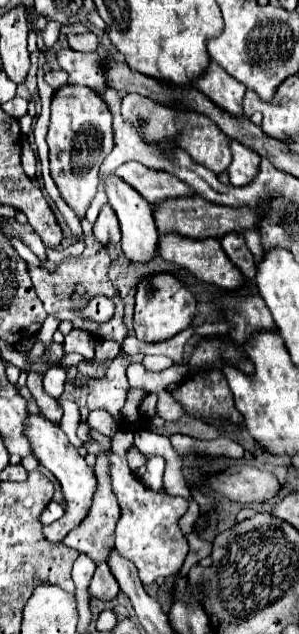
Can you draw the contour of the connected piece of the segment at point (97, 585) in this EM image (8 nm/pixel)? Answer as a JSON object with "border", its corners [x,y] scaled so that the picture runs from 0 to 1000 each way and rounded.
{"border":[[[358,888],[324,891],[318,907],[304,913],[304,923],[298,923],[298,935],[304,935],[304,942],[351,945],[351,948],[378,945],[398,935],[398,923],[391,923],[385,910],[365,904]]]}

